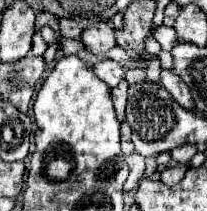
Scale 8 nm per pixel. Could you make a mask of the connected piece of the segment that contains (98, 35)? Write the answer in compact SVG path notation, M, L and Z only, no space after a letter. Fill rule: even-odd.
M97 21L93 23L91 27L87 27L79 41L83 43L83 47L91 53L105 53L109 49L115 47L115 35L113 35L113 29L111 29L111 23L105 23L105 21Z

